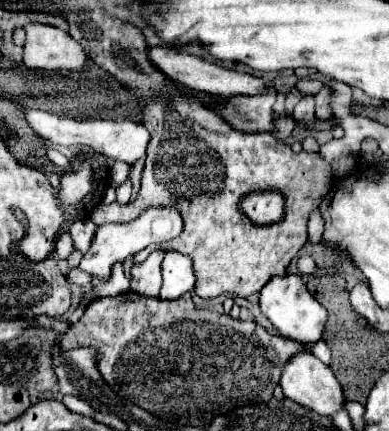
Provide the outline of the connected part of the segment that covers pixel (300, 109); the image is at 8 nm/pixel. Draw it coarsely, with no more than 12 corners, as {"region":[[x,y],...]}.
{"region":[[315,97],[295,105],[293,119],[299,125],[315,121]]}

